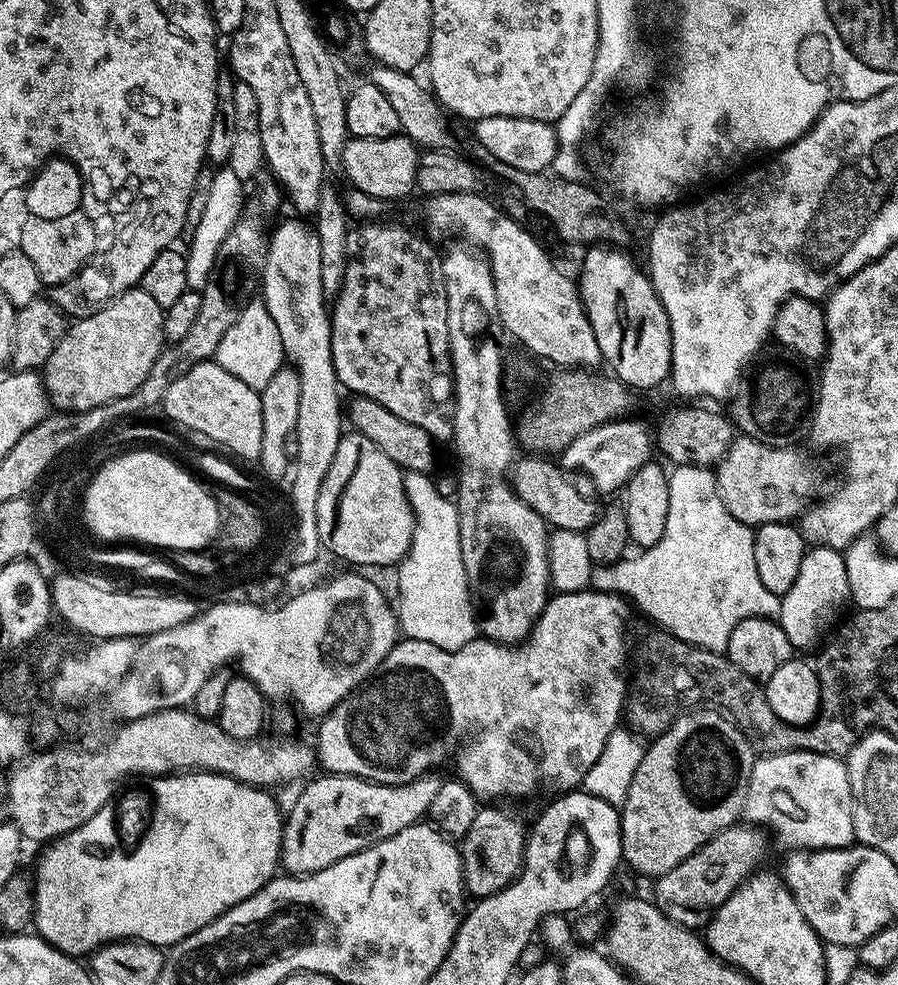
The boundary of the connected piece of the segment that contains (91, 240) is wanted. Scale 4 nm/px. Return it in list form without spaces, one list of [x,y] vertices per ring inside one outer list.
[[[83,209],[59,218],[44,219],[29,215],[22,224],[25,253],[35,268],[41,285],[53,288],[73,279],[84,266],[91,251],[97,245],[93,223],[86,217]]]

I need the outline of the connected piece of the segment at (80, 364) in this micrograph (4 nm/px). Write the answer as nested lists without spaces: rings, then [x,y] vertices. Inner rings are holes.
[[[133,287],[114,297],[97,312],[81,315],[75,322],[69,323],[68,331],[58,346],[54,346],[54,354],[50,354],[42,369],[49,405],[61,412],[85,412],[126,398],[137,392],[142,382],[146,382],[146,374],[150,374],[154,362],[165,347],[164,309],[158,306],[158,302],[154,302],[154,298],[150,298],[150,294],[146,294],[146,290]]]

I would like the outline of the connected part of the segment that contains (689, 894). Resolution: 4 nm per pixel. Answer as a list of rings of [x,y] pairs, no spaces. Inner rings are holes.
[[[747,822],[731,824],[714,838],[710,838],[686,862],[678,862],[674,870],[662,874],[655,881],[654,903],[670,922],[696,930],[709,919],[710,913],[723,906],[726,898],[761,867],[768,852],[770,836],[763,827]]]

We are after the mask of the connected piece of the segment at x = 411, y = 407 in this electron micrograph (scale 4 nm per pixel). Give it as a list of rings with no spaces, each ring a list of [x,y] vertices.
[[[364,222],[353,227],[348,234],[348,265],[340,292],[334,297],[330,308],[332,322],[332,361],[336,376],[340,379],[341,389],[352,391],[356,396],[365,396],[390,410],[390,414],[398,414],[398,418],[406,418],[406,422],[414,422],[414,426],[422,426],[432,436],[433,441],[445,442],[452,439],[452,410],[454,407],[454,389],[452,387],[452,359],[450,358],[450,342],[446,326],[446,286],[440,260],[432,260],[433,241],[427,235],[419,236],[411,232],[404,224],[380,224],[384,222]]]

